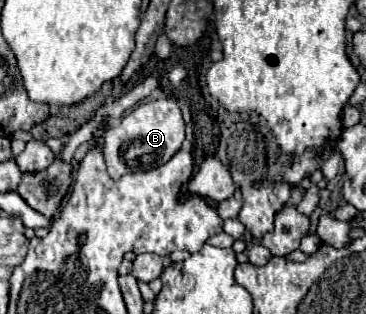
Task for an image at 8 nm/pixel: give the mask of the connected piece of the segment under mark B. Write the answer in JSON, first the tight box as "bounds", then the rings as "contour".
{"bounds":[105,99,185,179],"contour":[[[159,99],[141,103],[129,115],[125,115],[117,125],[109,127],[105,133],[105,161],[111,179],[119,179],[125,173],[151,171],[165,165],[183,145],[185,123],[181,109],[175,99]]]}

